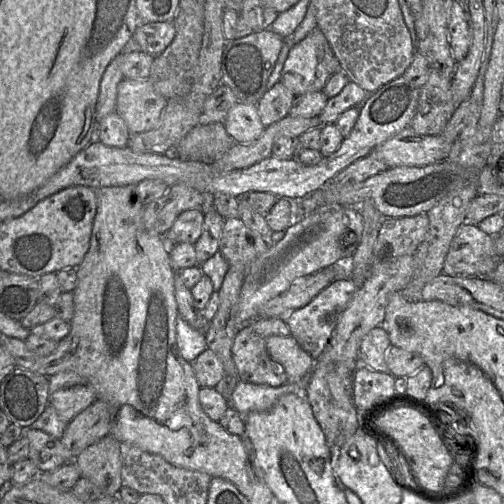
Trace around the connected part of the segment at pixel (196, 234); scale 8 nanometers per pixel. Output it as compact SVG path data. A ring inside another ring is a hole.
M200 208L183 211L174 221L165 239L169 245L183 242L195 245L201 236L203 222L204 213Z

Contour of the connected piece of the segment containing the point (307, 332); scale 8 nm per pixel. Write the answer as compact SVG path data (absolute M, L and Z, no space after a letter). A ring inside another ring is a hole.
M349 278L334 280L306 306L285 316L284 321L288 325L291 335L314 360L318 359L329 343L342 312L347 307L358 286L358 283Z

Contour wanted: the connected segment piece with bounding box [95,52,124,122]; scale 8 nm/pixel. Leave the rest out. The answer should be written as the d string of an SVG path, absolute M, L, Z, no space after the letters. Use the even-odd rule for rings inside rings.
M123 52L118 54L107 66L101 82L96 104L95 119L100 122L108 114L116 111L118 85L124 79L121 72Z

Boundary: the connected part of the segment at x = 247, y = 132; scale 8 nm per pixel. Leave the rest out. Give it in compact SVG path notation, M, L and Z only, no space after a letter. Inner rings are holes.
M237 102L228 112L224 126L237 143L252 143L265 130L256 104Z

